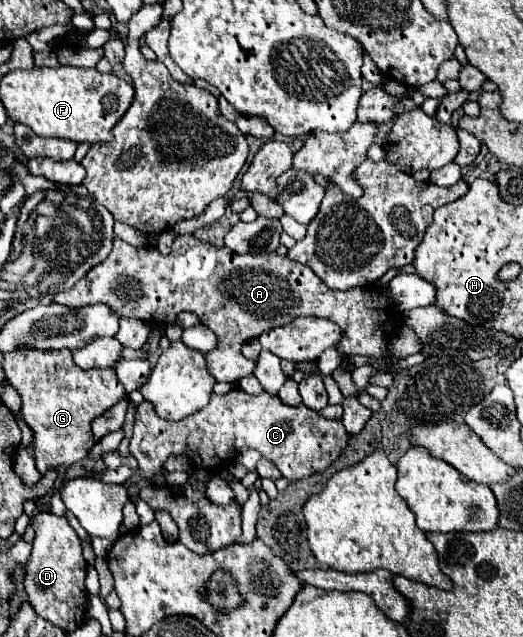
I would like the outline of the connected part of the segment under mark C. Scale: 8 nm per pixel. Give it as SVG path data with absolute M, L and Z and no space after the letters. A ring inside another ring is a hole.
M231 390L225 396L213 394L211 402L203 410L187 416L181 422L159 418L153 404L145 400L137 406L135 428L129 446L131 454L139 462L139 470L107 469L95 477L104 483L116 484L123 484L133 474L139 474L147 480L155 472L163 470L163 464L169 456L187 456L195 468L217 476L219 470L231 464L243 448L251 448L271 460L281 470L281 474L293 482L325 470L343 452L347 442L349 436L341 420L325 420L307 406L287 406L279 400L279 396L271 396L267 392L249 394L243 390Z

